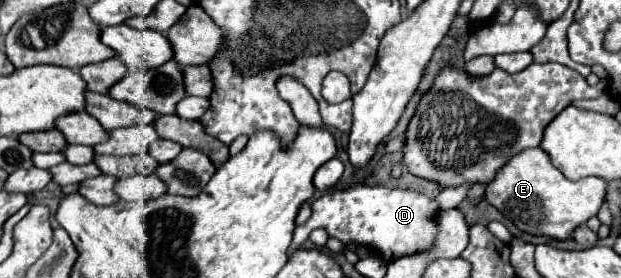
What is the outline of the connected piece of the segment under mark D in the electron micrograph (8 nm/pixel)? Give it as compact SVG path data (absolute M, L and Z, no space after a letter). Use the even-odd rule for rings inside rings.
M352 184L348 188L332 190L318 200L312 202L312 216L296 226L294 240L290 246L290 254L298 250L314 228L326 228L330 236L346 242L360 242L372 246L386 262L394 258L414 254L418 250L430 248L436 236L436 224L432 216L438 212L434 200L426 198L424 194L402 190L402 188L386 188L386 186L366 186L366 184ZM392 236L392 248L388 238Z

